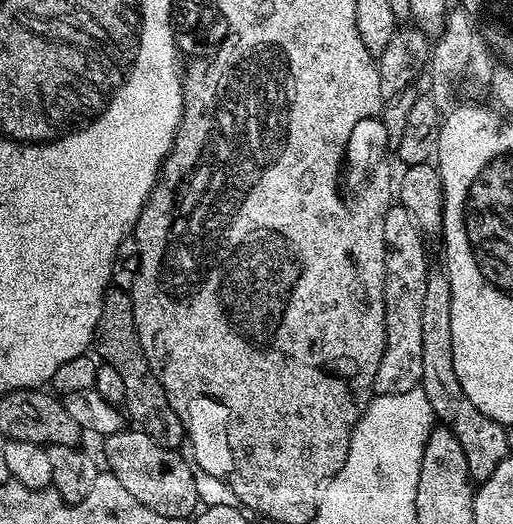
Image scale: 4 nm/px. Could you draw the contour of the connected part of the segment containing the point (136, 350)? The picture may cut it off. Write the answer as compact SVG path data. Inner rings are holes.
M117 285L110 286L103 297L103 305L97 322L95 351L108 366L116 369L119 377L123 377L123 389L125 390L123 407L128 418L132 422L134 419L137 422L134 424L140 430L148 433L159 445L174 449L180 448L180 443L184 444L187 439L185 426L179 413L175 413L175 409L171 409L171 401L167 401L164 391L153 378L153 370L145 359L143 345L139 345L133 296L128 290L120 291Z

